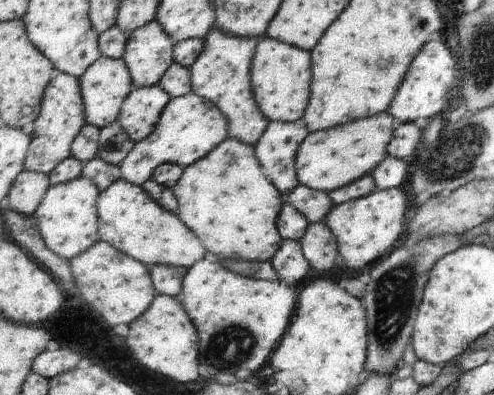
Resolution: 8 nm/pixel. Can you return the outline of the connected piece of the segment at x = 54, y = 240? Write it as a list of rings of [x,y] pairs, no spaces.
[[[83,175],[68,183],[50,187],[46,192],[35,217],[46,245],[56,255],[71,260],[87,252],[101,241],[99,232],[99,197],[101,191],[89,177]]]

